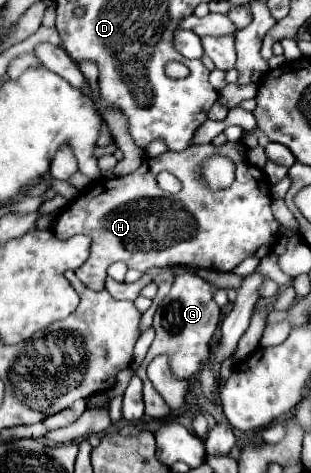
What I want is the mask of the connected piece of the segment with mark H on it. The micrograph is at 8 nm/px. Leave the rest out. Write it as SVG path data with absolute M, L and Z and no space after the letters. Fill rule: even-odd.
M227 141L221 147L209 145L197 145L187 147L187 151L167 151L155 159L145 159L141 167L135 173L117 177L117 179L101 179L99 183L93 183L91 189L87 189L77 201L67 205L53 227L53 233L59 239L69 239L77 233L85 233L93 239L91 243L91 255L87 263L83 263L75 273L83 283L95 291L101 291L105 287L105 273L107 267L115 261L125 261L129 269L147 271L151 267L201 267L201 269L215 269L215 271L233 271L243 259L257 257L263 259L267 253L273 251L279 239L279 221L271 213L271 195L269 195L269 181L263 175L261 169L249 165L243 155L239 153L239 143ZM207 155L225 155L235 163L235 181L231 187L223 191L211 191L203 185L199 179L199 171L203 165L203 159ZM161 171L171 171L183 185L183 189L177 195L165 193L157 185L157 175Z

